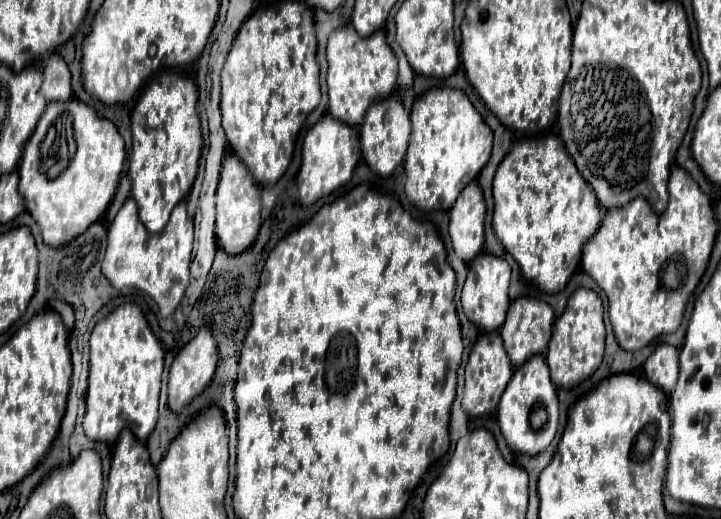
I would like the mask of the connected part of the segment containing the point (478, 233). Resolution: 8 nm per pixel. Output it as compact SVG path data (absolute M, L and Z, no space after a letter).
M470 182L450 210L450 238L458 258L470 262L484 246L486 204L482 190Z

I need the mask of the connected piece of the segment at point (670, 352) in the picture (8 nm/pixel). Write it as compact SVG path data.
M660 344L654 354L644 364L644 374L648 382L654 382L666 394L672 392L678 378L678 348Z

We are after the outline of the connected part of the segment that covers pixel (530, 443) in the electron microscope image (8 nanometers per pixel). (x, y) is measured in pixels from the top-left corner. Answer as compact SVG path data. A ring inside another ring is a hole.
M542 354L528 358L526 364L514 370L498 404L498 424L508 448L518 454L540 454L554 440L558 430L558 396Z

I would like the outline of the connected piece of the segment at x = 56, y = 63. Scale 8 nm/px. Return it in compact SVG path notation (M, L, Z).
M52 54L44 66L42 94L48 102L66 102L72 98L70 70L60 54Z

